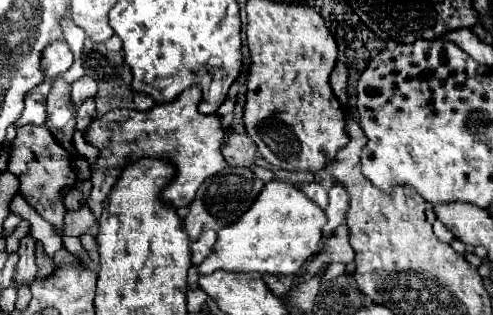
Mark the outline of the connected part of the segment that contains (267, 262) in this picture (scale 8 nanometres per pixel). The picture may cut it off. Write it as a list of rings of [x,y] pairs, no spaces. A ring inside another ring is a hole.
[[[272,180],[262,188],[254,206],[240,220],[218,232],[212,260],[214,270],[228,272],[260,272],[260,274],[296,274],[308,258],[320,252],[324,210],[308,200],[302,190],[292,184]]]

